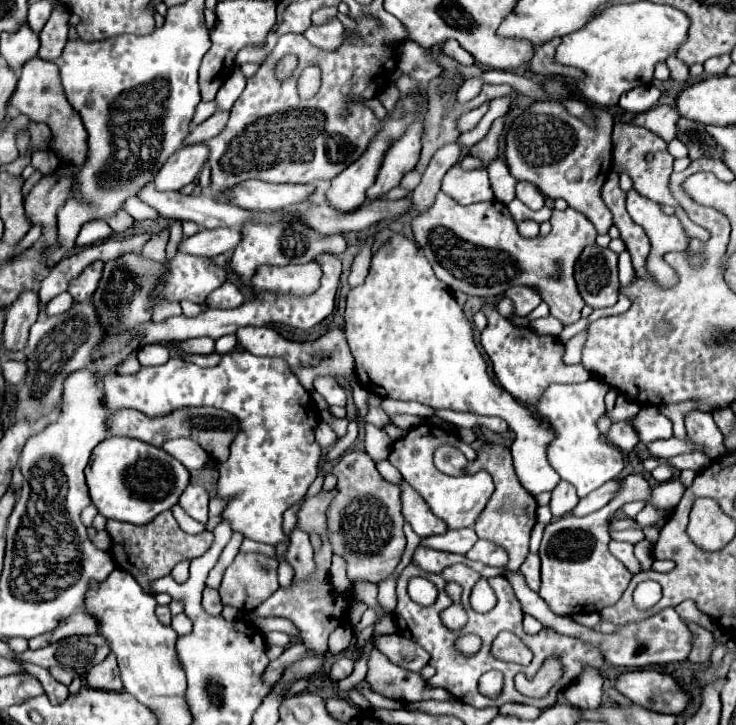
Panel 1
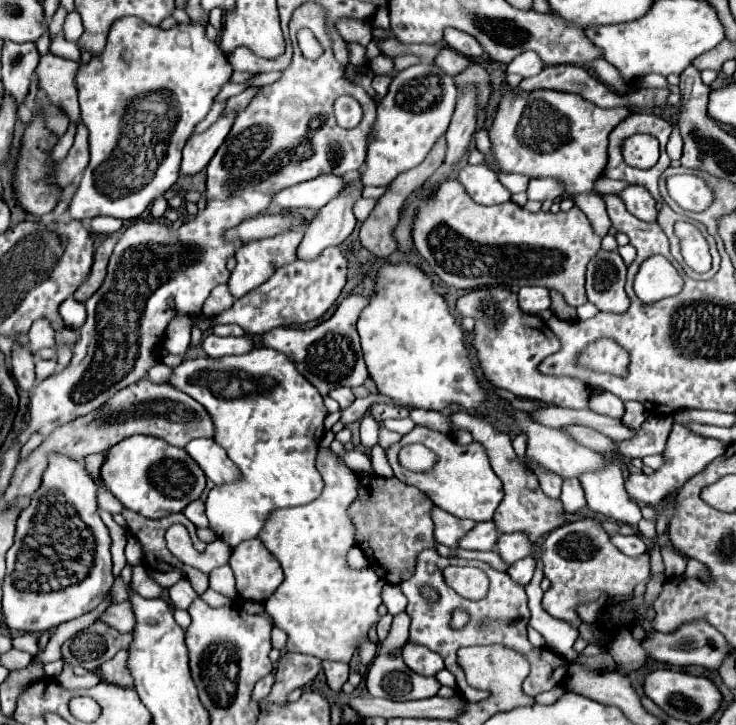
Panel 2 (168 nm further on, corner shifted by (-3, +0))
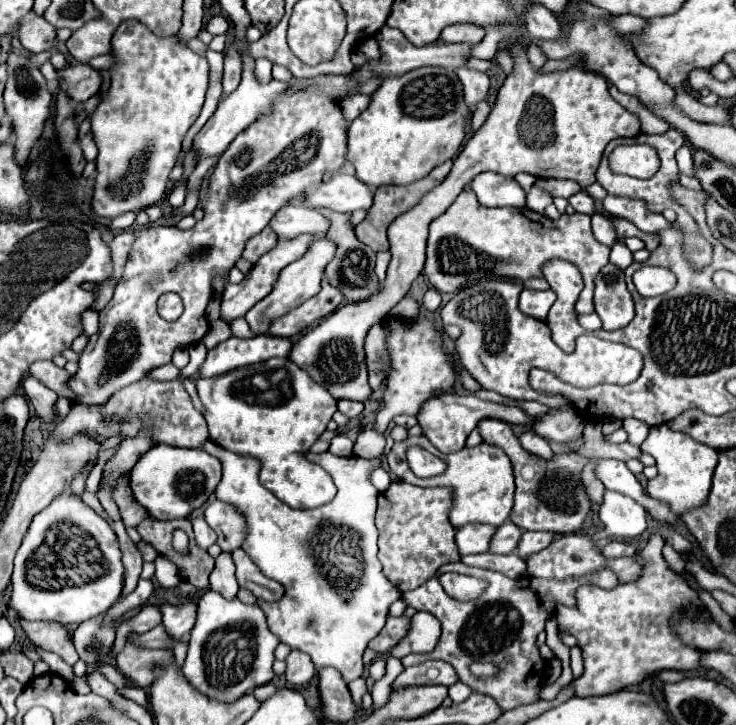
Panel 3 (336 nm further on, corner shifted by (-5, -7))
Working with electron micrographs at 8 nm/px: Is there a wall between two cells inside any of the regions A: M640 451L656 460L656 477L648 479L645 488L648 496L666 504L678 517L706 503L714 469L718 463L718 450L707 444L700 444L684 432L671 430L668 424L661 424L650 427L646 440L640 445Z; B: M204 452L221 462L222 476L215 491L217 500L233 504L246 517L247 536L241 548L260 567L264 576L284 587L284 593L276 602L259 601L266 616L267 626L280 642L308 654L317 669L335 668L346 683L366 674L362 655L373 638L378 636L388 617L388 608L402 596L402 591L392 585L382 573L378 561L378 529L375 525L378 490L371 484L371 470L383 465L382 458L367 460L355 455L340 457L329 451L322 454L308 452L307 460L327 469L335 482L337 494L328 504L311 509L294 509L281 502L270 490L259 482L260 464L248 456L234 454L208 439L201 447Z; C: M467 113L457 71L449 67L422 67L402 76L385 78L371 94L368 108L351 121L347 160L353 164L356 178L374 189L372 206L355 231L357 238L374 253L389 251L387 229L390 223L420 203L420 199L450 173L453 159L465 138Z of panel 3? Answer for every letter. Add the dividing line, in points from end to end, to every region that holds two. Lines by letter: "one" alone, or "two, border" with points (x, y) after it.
A: one
B: one
C: two, border (452, 159), (445, 159), (425, 175), (409, 183), (403, 185), (380, 185), (374, 189)

